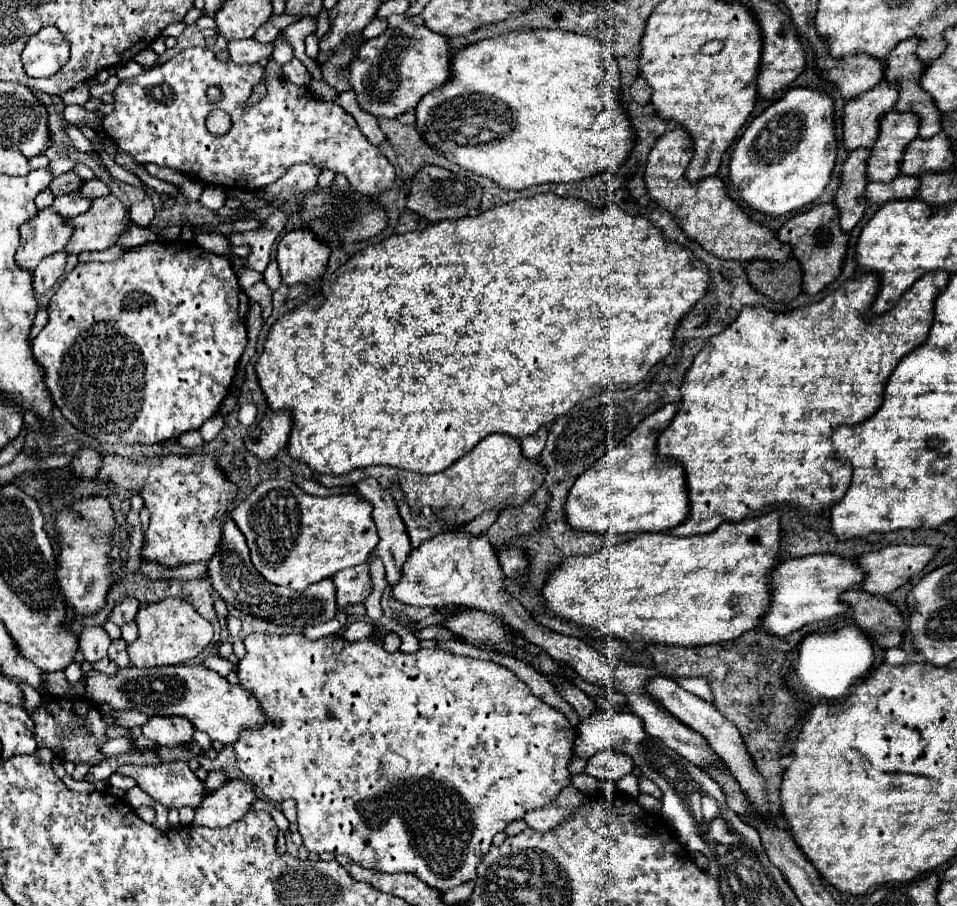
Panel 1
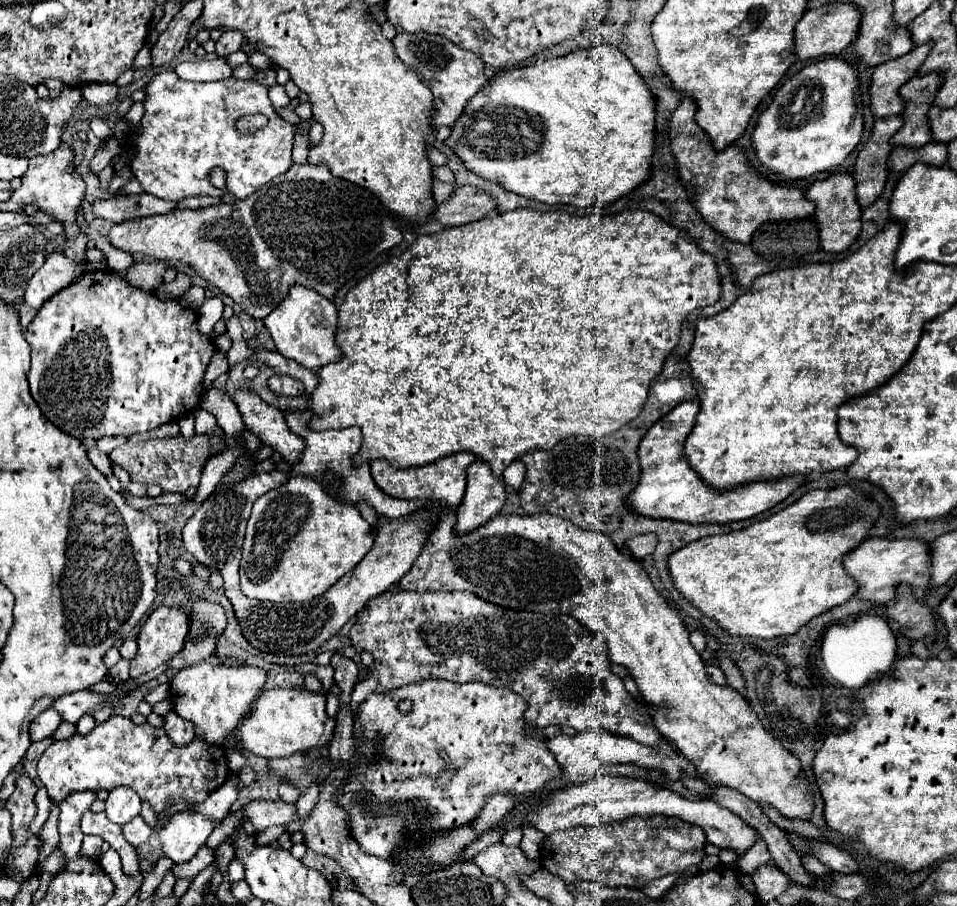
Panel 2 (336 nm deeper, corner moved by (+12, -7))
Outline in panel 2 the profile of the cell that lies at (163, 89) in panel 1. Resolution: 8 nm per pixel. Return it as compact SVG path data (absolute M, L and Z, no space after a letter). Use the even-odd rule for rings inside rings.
M169 67L169 69L163 69L159 75L155 75L145 89L147 89L147 99L143 101L145 115L141 119L143 133L131 137L131 145L135 147L131 169L137 181L143 185L145 193L151 193L159 199L169 199L169 201L179 201L179 199L197 197L197 195L221 197L223 191L213 187L213 183L209 181L211 169L221 167L227 175L227 189L237 199L245 199L261 185L285 173L289 165L293 165L291 149L293 149L295 125L283 121L275 113L265 85L259 85L255 81L239 81L233 77L223 81L213 81L213 83L191 83L191 81L179 79L175 71ZM255 113L267 115L269 123L257 129L255 133L241 133L235 127L237 119L245 115L255 115Z

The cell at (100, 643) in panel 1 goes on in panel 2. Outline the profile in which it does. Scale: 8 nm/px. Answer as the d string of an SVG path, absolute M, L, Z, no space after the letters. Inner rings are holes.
M117 787L117 789L113 789L109 793L109 797L107 797L105 803L107 803L105 813L107 813L109 821L119 823L119 825L129 823L141 811L141 799L129 787Z

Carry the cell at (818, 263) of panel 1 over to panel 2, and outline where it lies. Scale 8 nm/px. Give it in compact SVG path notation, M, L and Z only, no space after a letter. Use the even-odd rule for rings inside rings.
M833 173L821 181L815 181L807 189L807 197L815 203L815 217L821 231L821 247L827 253L845 251L861 231L861 207L857 203L855 193L855 177L853 173Z

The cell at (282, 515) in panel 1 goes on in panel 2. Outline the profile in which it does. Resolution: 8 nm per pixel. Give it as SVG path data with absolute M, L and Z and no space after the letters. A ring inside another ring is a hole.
M289 477L279 491L273 489L253 503L239 565L241 591L249 599L259 601L309 601L325 593L345 573L353 571L369 553L373 541L373 527L361 517L357 507L333 501L333 497L309 477Z

